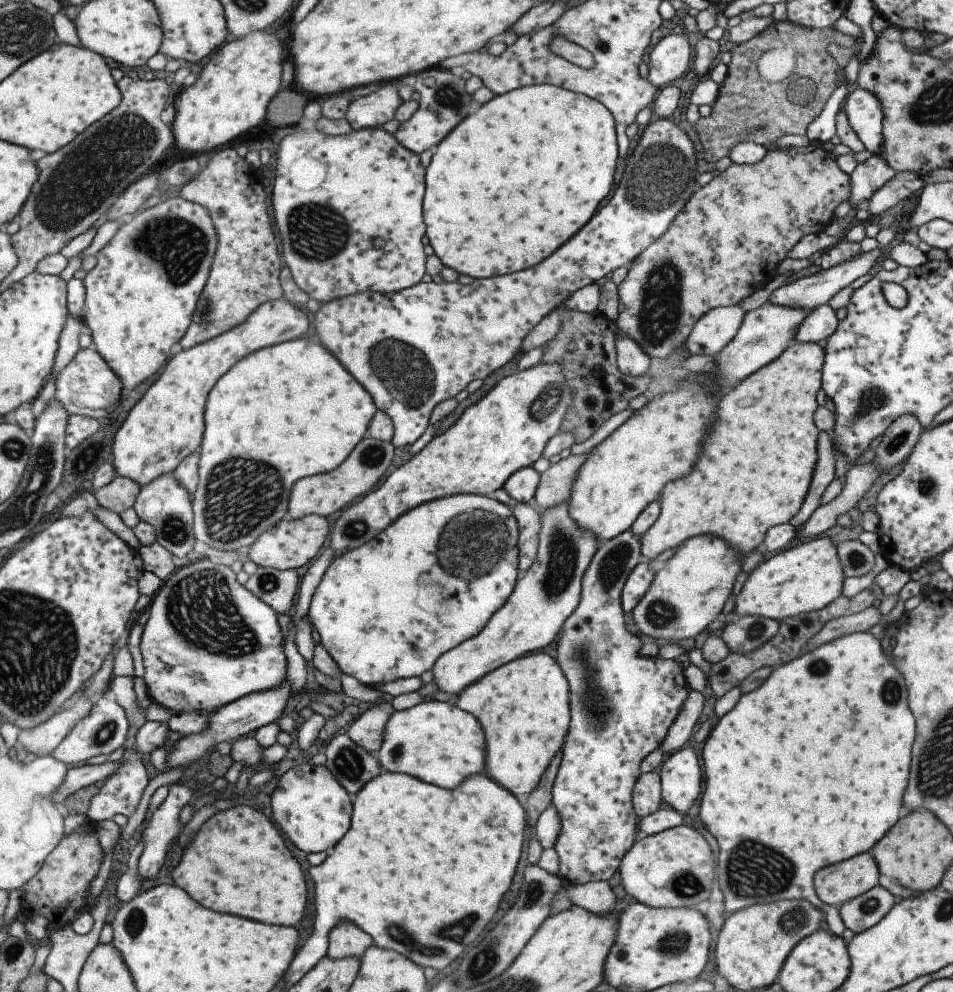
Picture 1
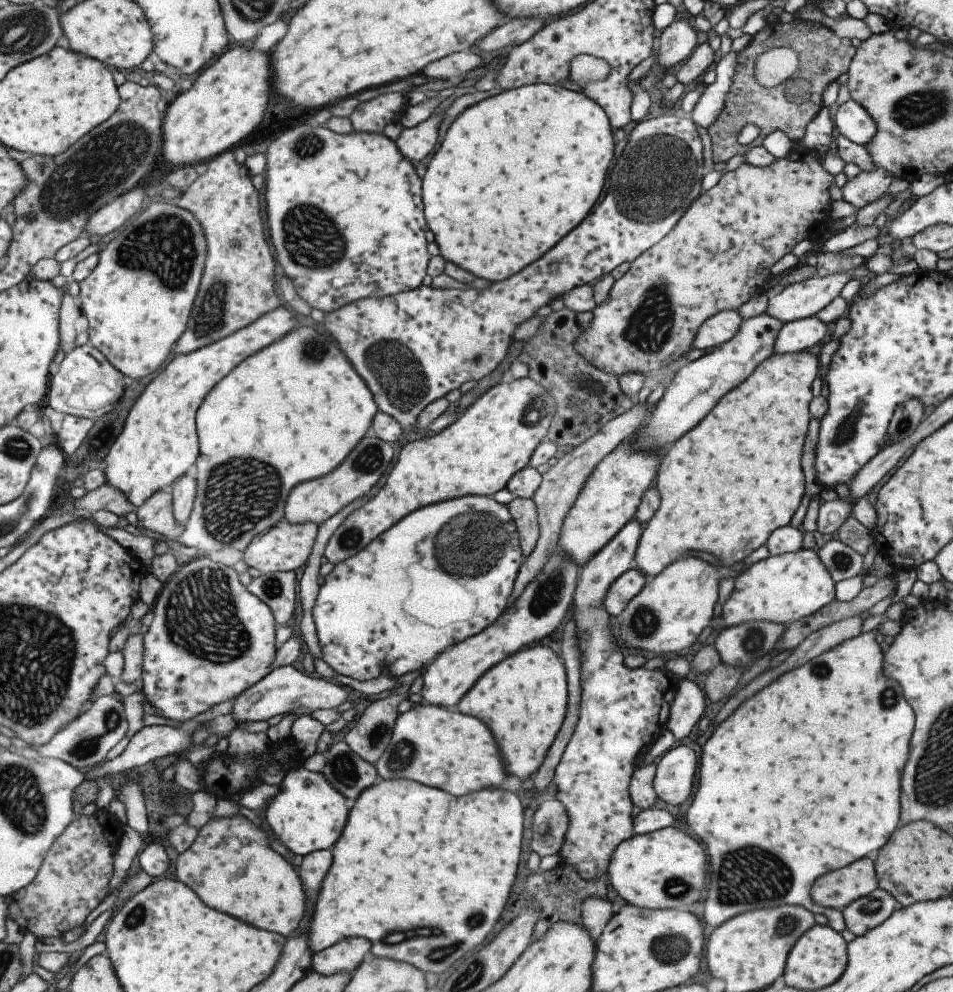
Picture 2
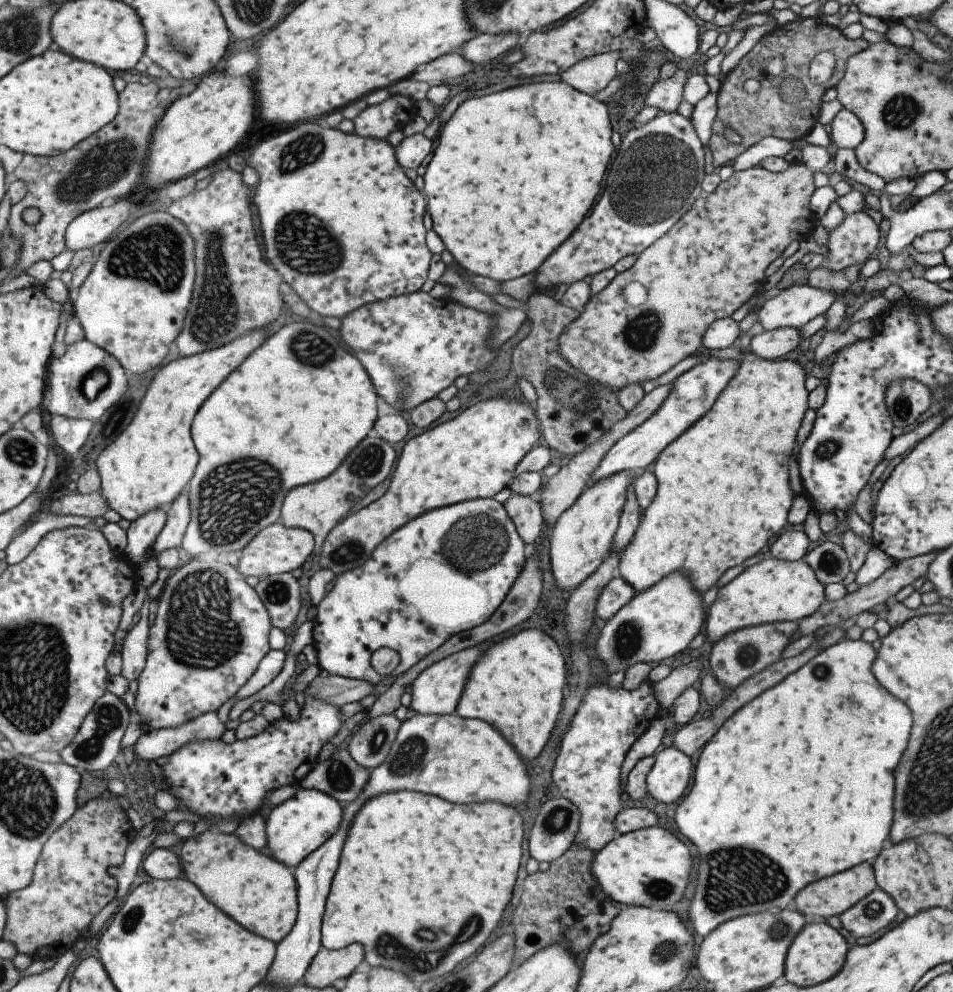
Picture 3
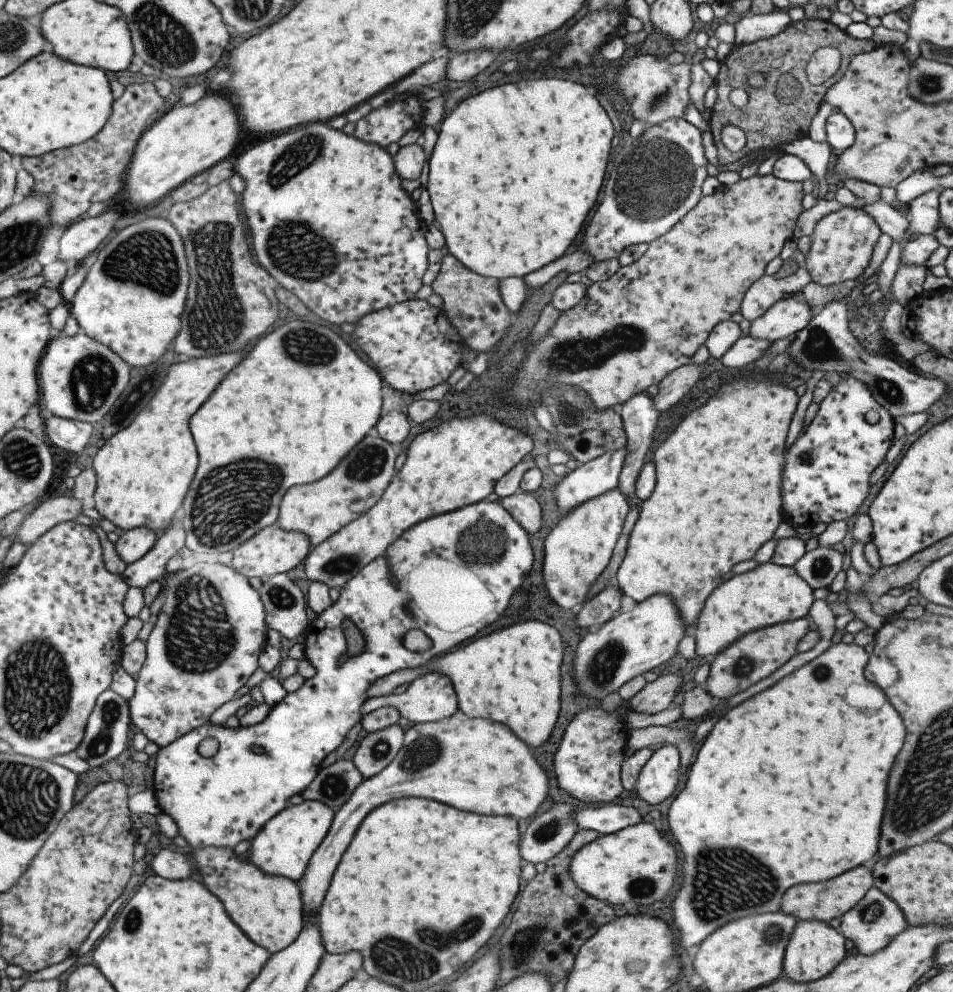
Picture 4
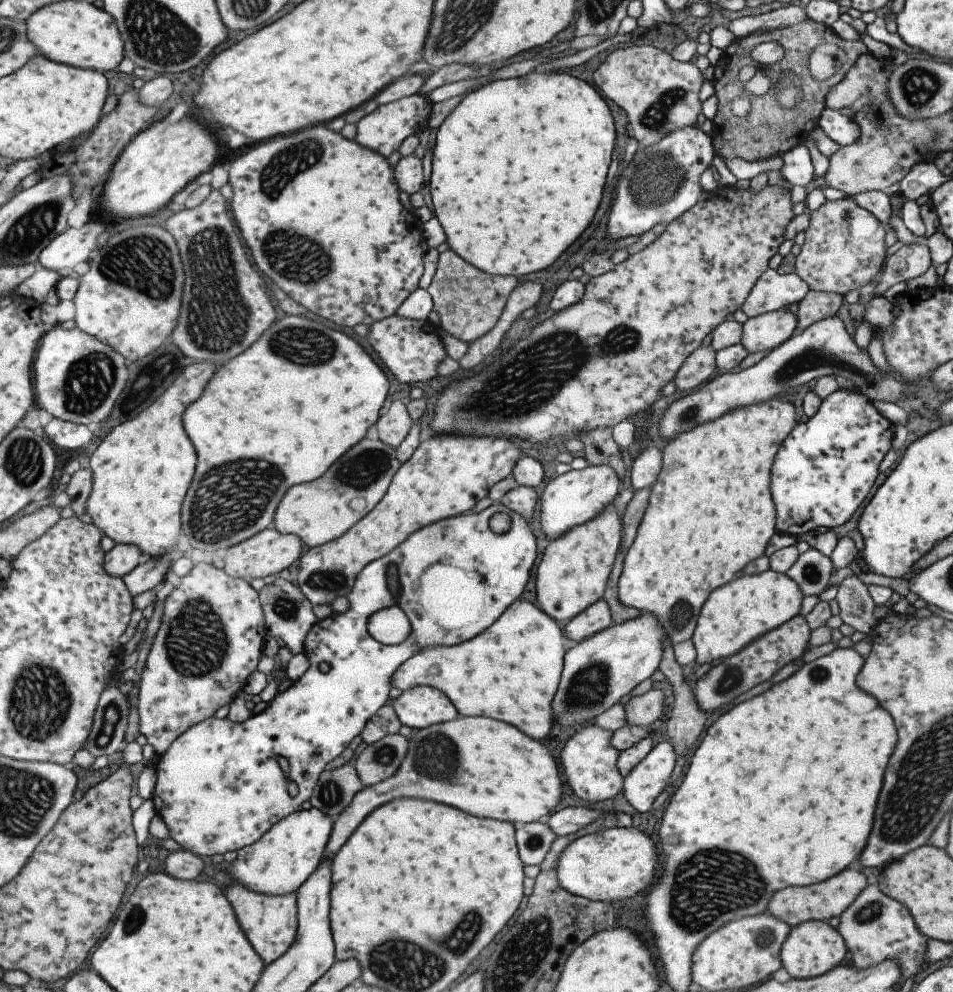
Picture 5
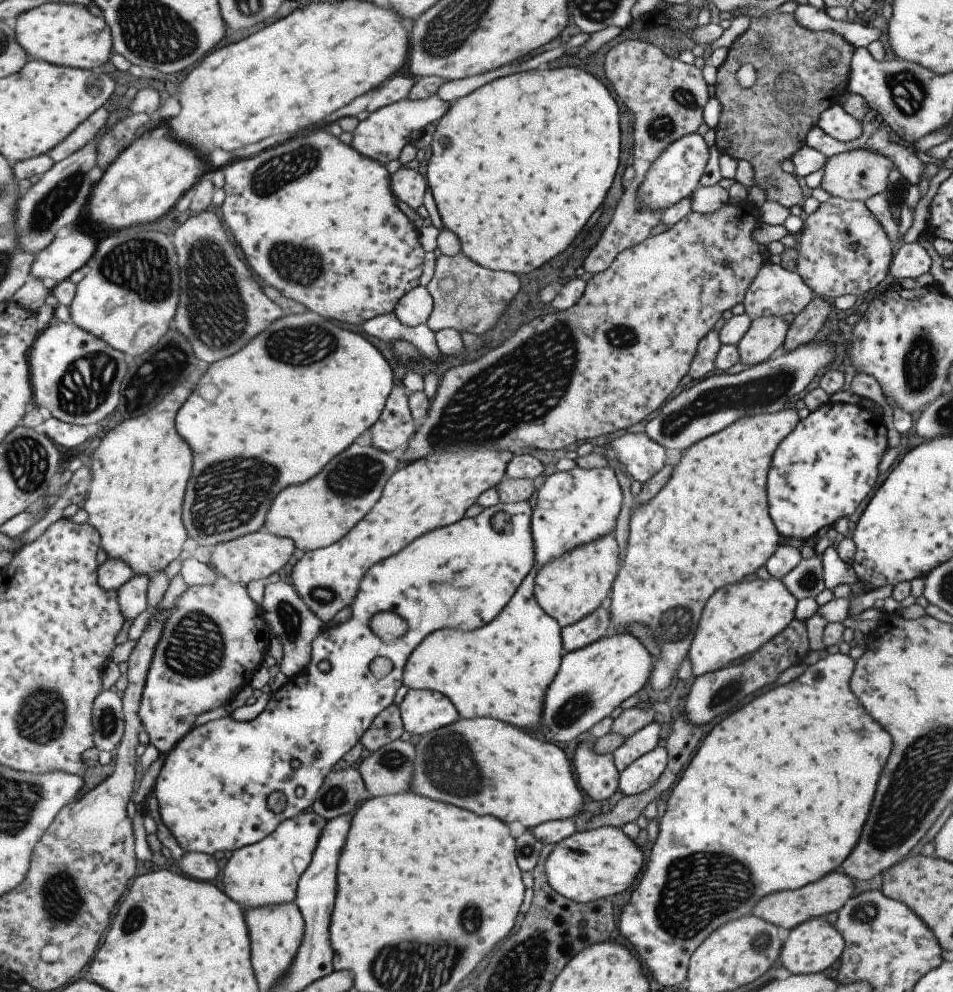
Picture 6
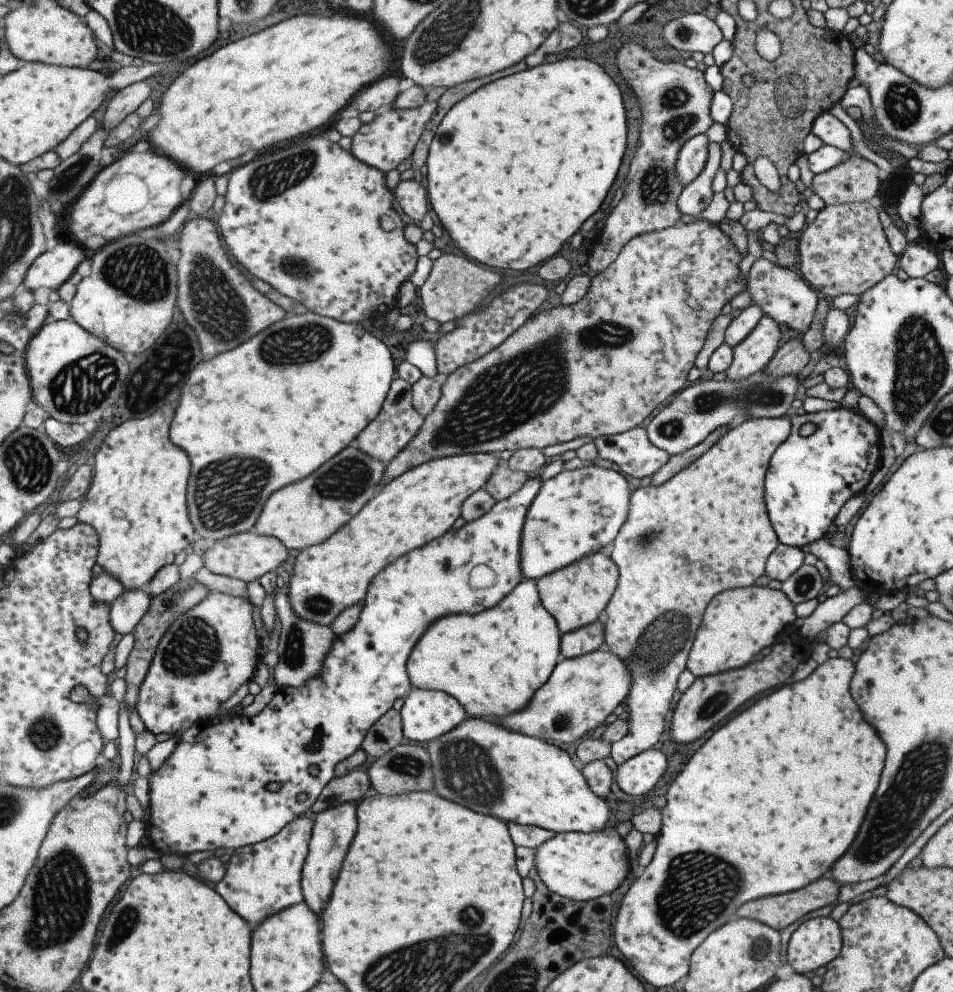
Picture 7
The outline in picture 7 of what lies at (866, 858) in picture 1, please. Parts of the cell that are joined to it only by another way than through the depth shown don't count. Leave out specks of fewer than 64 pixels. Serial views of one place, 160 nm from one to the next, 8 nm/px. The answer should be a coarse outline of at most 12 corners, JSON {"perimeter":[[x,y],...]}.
{"perimeter":[[819,877],[751,900],[735,917],[779,932],[811,910],[835,906],[841,885]]}

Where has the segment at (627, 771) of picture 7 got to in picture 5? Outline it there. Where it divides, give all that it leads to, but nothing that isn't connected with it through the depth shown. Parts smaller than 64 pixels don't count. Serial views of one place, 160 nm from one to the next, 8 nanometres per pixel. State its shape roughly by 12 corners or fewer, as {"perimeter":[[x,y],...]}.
{"perimeter":[[669,742],[655,744],[622,778],[625,800],[648,812],[676,760]]}

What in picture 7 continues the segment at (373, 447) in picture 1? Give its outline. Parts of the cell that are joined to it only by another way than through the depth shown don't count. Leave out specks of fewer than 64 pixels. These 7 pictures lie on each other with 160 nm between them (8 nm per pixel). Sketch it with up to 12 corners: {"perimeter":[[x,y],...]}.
{"perimeter":[[351,446],[277,489],[254,522],[285,548],[322,543],[380,490]]}

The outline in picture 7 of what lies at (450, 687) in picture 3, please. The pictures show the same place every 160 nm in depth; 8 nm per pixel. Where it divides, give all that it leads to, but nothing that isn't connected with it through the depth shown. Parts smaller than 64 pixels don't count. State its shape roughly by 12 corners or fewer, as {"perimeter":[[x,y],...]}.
{"perimeter":[[412,687],[400,709],[402,733],[429,742],[467,718],[443,691]]}

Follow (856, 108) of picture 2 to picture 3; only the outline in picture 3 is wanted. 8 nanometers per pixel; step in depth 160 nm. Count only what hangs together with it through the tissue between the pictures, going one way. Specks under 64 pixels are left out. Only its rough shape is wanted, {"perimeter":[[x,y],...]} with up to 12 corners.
{"perimeter":[[839,109],[827,128],[837,148],[854,149],[864,128],[850,110]]}

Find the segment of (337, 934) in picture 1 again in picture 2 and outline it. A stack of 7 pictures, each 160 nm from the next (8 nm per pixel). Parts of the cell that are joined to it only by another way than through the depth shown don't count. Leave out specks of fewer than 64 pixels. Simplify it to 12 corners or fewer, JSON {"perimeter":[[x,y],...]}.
{"perimeter":[[365,938],[339,940],[312,955],[321,976],[351,974],[372,948]]}

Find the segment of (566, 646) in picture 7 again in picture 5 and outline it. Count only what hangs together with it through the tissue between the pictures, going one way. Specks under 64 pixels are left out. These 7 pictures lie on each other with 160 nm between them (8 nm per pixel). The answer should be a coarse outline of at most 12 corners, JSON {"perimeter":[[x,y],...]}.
{"perimeter":[[600,599],[565,624],[564,636],[581,642],[611,624]]}

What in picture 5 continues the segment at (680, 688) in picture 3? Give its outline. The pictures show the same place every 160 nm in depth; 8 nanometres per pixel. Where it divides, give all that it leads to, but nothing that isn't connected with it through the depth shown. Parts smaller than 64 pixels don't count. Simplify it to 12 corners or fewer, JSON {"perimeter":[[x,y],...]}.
{"perimeter":[[661,690],[631,697],[625,724],[647,728],[661,716]]}

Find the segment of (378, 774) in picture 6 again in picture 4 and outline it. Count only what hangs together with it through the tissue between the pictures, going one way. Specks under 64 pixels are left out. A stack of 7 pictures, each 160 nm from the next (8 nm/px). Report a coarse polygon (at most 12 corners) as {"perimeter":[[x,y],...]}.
{"perimeter":[[393,724],[359,740],[352,764],[374,777],[397,756],[404,731]]}

